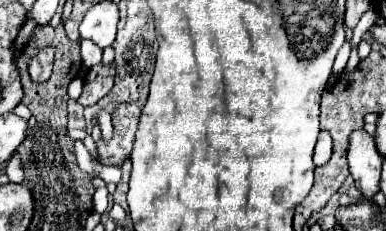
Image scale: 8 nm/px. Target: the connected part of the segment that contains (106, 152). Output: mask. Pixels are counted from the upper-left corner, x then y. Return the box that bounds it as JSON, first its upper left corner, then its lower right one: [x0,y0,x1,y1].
[97,103,141,167]

